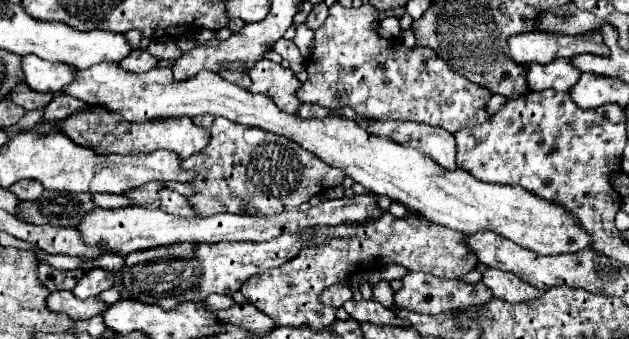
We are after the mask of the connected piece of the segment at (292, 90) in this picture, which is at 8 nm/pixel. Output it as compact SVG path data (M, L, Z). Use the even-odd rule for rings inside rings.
M260 60L256 68L250 70L250 78L252 78L250 92L270 96L274 104L288 114L296 114L300 110L302 100L296 98L296 92L302 86L302 82L290 68L282 68L280 64L274 64L270 60Z

